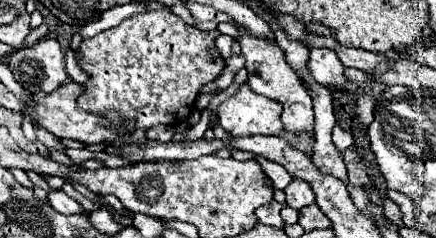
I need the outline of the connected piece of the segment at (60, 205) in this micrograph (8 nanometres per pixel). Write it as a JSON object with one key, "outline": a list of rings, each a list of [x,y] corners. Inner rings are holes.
{"outline":[[[48,191],[48,199],[50,199],[50,205],[58,211],[58,213],[64,213],[64,215],[72,215],[72,213],[86,213],[82,209],[82,205],[74,199],[70,199],[64,191]]]}

